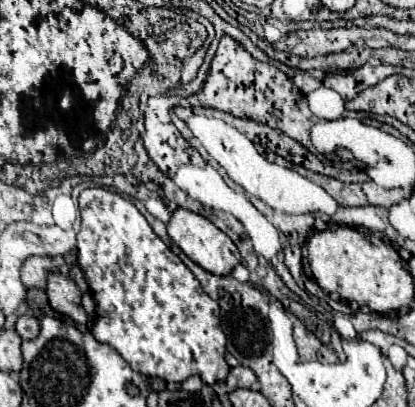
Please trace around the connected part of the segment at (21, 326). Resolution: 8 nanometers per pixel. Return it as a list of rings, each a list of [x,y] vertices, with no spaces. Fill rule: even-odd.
[[[20,316],[18,322],[16,322],[16,332],[20,334],[22,340],[32,340],[38,336],[40,332],[40,326],[38,326],[38,320],[34,316]]]

